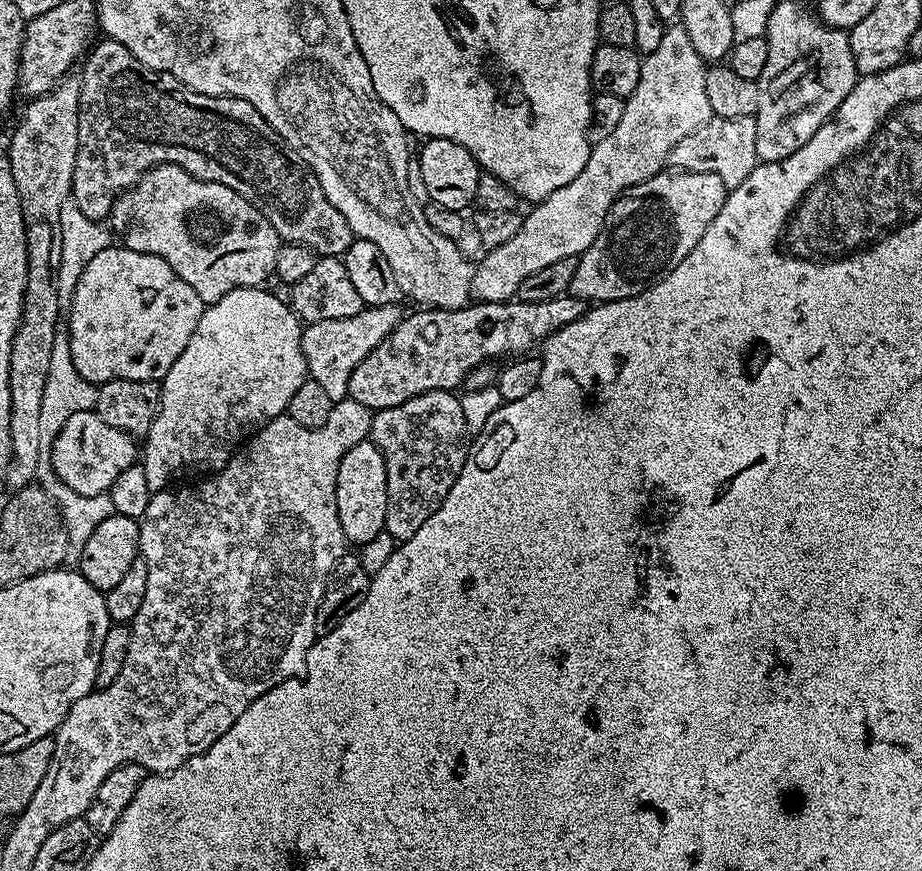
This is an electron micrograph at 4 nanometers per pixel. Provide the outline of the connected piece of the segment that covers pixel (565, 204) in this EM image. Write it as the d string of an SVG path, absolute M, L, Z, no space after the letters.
M683 26L672 27L665 31L658 50L643 57L638 86L634 94L625 99L618 130L614 130L610 138L602 138L602 142L592 144L592 152L585 159L582 174L578 174L574 182L562 186L562 190L554 190L554 194L539 201L533 207L536 209L524 216L518 234L514 234L510 242L502 242L502 246L487 249L480 264L478 260L472 279L472 291L477 301L511 300L519 293L522 282L530 278L530 274L543 270L553 262L562 262L562 258L579 257L598 238L613 202L629 188L646 182L651 176L657 176L668 164L668 155L674 150L674 146L678 146L678 142L682 142L686 134L694 134L694 130L713 119L710 102L706 99L706 62L700 57L698 50L694 50L694 42L690 42L690 34L686 34Z

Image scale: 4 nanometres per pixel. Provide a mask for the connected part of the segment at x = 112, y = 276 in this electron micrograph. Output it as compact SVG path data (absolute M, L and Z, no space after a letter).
M110 246L106 250L102 250L102 254L94 254L94 258L90 258L86 270L82 270L82 278L78 278L78 286L72 295L72 302L66 308L66 326L68 322L66 335L70 354L74 358L74 370L78 370L78 374L82 374L84 380L89 380L97 386L118 378L163 381L170 366L174 366L174 362L178 362L178 354L182 354L182 350L186 350L186 342L190 342L205 307L204 300L198 298L198 294L194 294L194 289L186 286L186 282L182 282L182 278L178 278L178 274L174 274L174 270L170 270L170 266L166 262L162 262L162 258L158 258L154 254L142 254L138 250L130 250L123 246Z

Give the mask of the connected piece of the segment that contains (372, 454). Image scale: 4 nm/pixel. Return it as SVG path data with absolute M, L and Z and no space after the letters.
M371 439L358 442L358 446L342 454L342 462L338 466L336 501L338 502L338 522L342 522L342 534L349 545L365 544L370 542L370 538L384 531L386 466L378 446L374 446Z

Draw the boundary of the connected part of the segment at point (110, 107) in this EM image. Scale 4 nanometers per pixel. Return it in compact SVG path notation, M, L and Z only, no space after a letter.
M107 38L101 39L83 57L78 75L78 154L74 158L70 200L78 206L78 210L82 210L82 214L86 214L86 218L107 221L111 217L112 203L116 197L133 188L150 166L173 164L186 170L194 178L218 182L242 194L242 198L252 203L267 218L270 226L274 226L281 241L306 246L317 257L340 258L351 246L354 237L346 218L342 218L342 214L334 210L334 206L330 206L326 194L322 194L322 186L311 171L303 167L295 168L272 145L273 137L266 131L262 114L258 114L258 110L254 110L250 102L242 98L198 94L170 74L155 72L145 64L140 64L138 58L134 58L134 54L126 50L126 46Z

